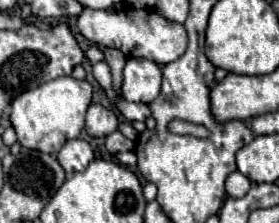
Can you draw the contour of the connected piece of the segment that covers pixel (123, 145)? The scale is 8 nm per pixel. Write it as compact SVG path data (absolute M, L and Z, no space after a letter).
M114 131L112 135L106 137L106 149L108 149L112 155L116 155L116 153L120 153L120 151L130 151L130 149L134 149L134 143L132 143L130 139L126 139L120 131Z

